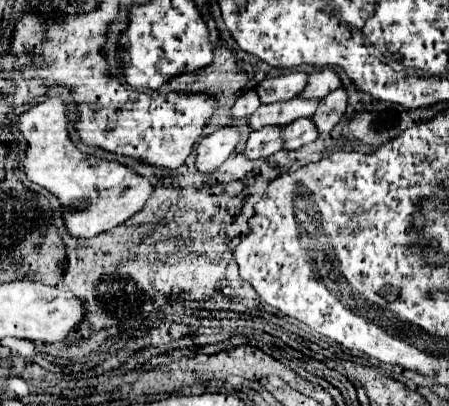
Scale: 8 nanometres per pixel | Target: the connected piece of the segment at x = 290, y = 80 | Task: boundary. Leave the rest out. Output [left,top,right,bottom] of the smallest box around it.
[257,72,309,104]

